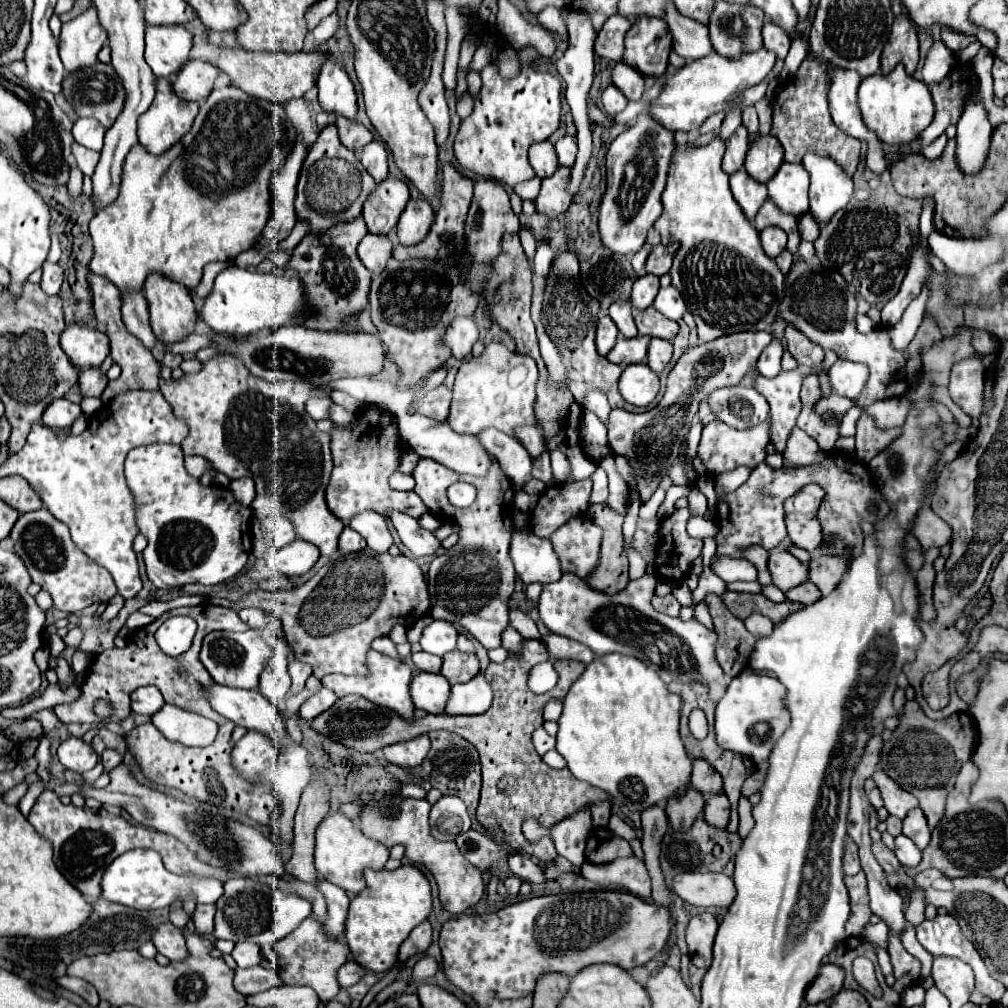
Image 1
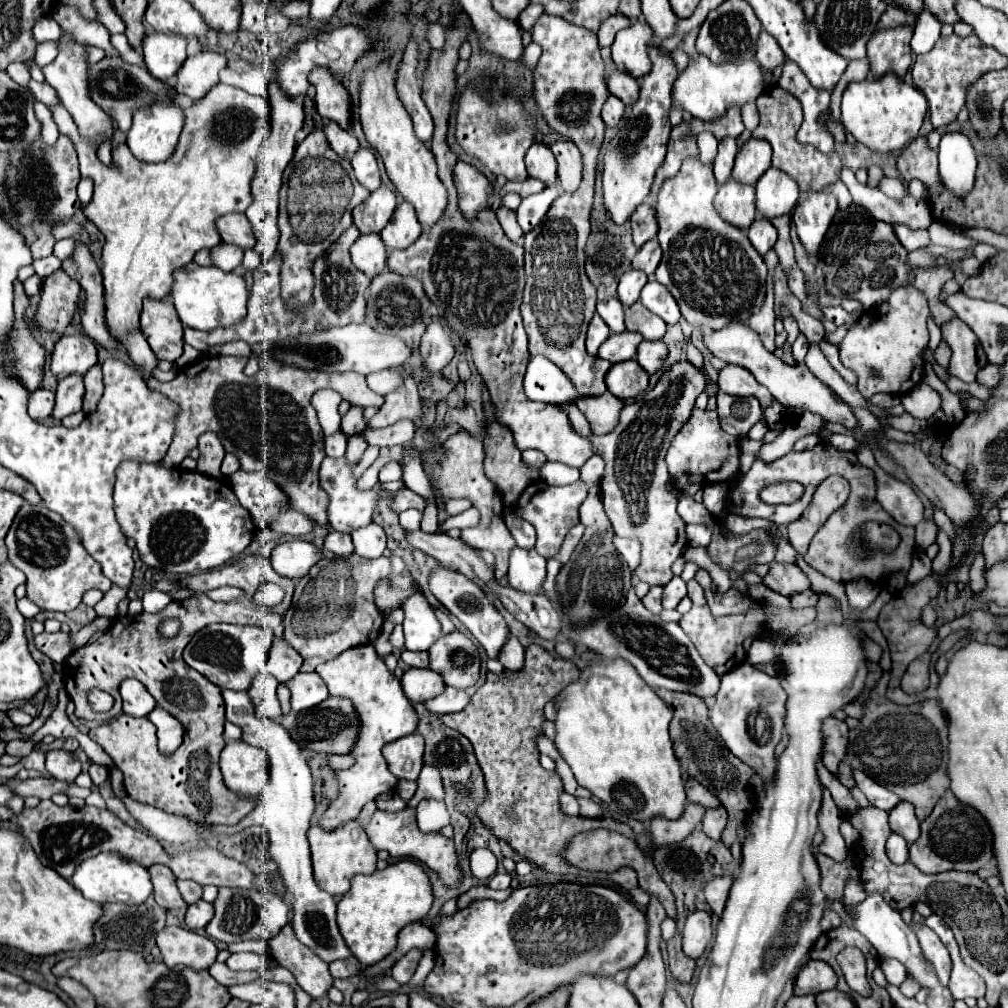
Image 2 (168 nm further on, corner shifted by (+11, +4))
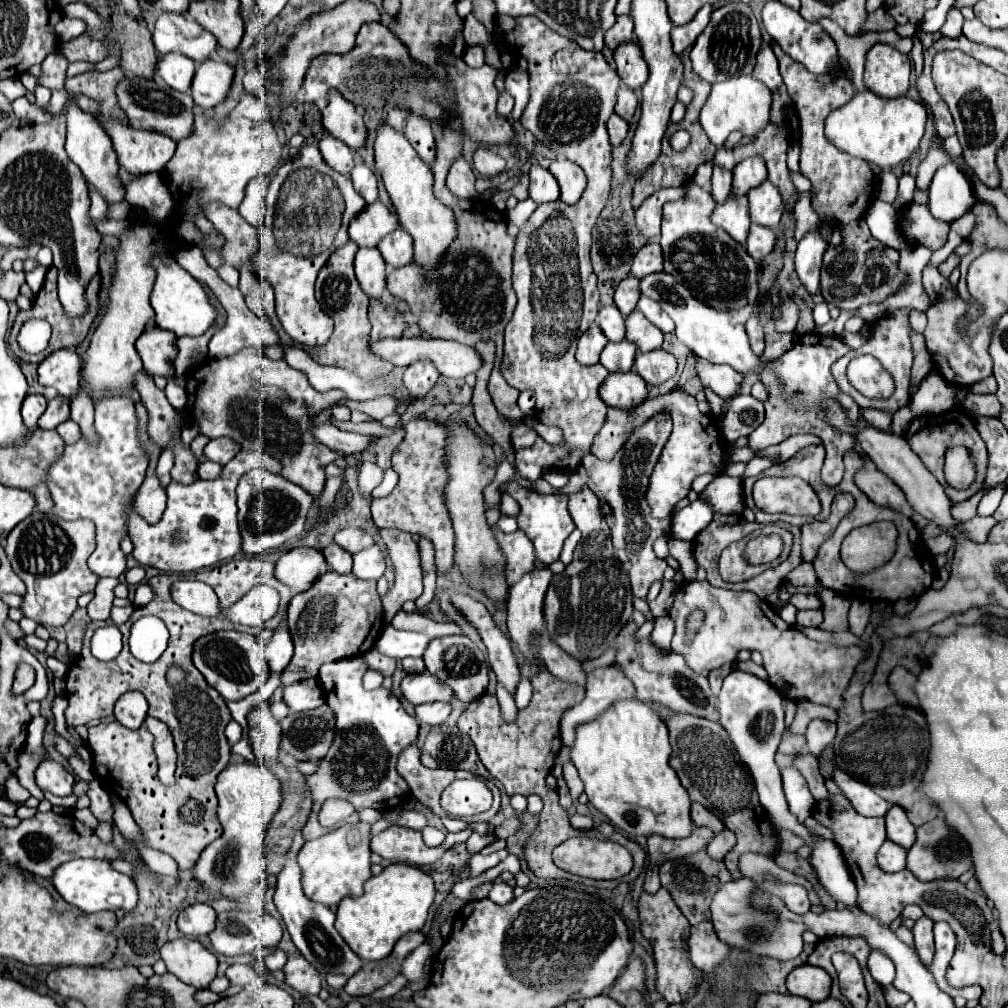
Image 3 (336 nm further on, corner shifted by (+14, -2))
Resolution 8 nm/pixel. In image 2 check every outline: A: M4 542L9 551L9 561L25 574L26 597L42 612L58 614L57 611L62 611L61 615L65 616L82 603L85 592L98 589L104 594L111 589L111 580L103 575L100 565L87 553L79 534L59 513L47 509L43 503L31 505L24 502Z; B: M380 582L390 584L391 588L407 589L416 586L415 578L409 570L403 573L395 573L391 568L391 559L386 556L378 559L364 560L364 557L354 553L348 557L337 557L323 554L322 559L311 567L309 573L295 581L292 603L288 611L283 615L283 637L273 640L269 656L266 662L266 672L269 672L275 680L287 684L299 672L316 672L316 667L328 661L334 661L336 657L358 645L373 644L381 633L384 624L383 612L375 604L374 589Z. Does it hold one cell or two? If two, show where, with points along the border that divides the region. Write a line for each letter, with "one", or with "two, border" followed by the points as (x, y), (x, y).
A: one
B: two, border (282, 637), (298, 652), (302, 659), (299, 667), (300, 671)

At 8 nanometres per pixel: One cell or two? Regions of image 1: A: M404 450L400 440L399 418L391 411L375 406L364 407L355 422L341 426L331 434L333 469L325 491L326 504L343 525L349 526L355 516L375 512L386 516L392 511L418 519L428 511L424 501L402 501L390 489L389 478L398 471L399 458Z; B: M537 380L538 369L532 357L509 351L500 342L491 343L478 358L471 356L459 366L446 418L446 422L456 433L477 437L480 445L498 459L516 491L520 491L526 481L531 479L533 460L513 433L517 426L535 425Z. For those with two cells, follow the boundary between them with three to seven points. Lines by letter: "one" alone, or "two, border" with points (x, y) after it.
A: one
B: two, border (475, 435), (482, 428), (493, 426), (512, 436)

